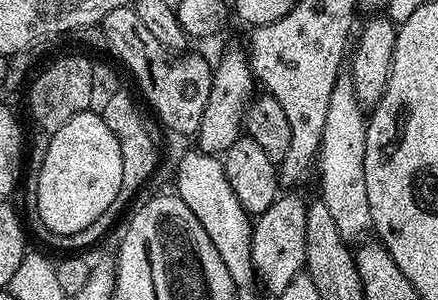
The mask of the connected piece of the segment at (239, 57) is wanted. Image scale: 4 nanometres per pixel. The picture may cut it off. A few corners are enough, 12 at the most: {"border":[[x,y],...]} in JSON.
{"border":[[244,48],[216,62],[195,135],[200,152],[224,154],[243,133],[255,96]]}

